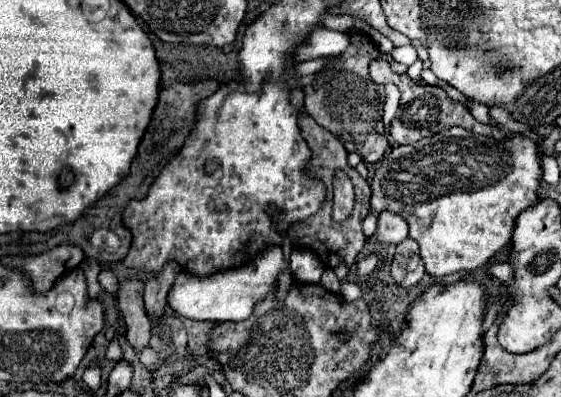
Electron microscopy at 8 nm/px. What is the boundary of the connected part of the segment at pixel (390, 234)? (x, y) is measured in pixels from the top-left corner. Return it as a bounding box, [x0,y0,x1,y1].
[377,211,409,245]

